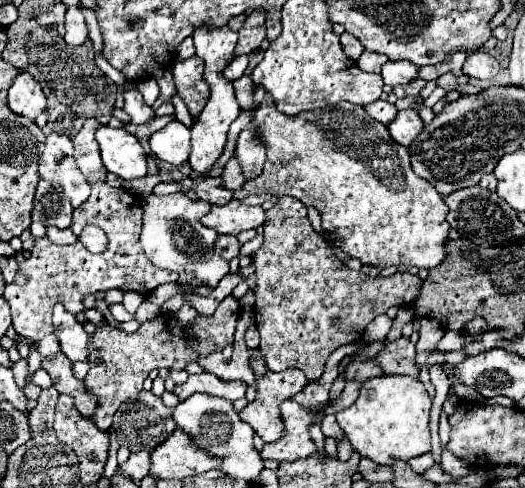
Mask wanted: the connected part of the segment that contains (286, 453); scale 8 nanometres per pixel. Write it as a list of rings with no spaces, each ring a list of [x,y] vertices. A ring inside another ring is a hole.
[[[288,400],[282,402],[282,414],[284,414],[284,424],[286,432],[284,438],[280,438],[274,444],[264,444],[260,456],[262,458],[272,458],[278,462],[292,462],[298,458],[308,458],[316,452],[316,444],[308,432],[308,428],[316,422],[316,416],[324,416],[324,406],[318,408],[304,408],[302,404]]]

